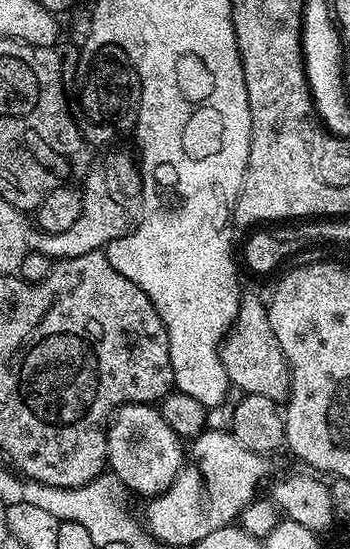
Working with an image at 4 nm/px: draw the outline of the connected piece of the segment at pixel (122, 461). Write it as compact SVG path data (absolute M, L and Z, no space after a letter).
M125 404L114 412L109 421L107 450L112 475L130 493L138 492L144 498L160 496L172 487L187 463L183 440L164 420L160 407L151 404Z

